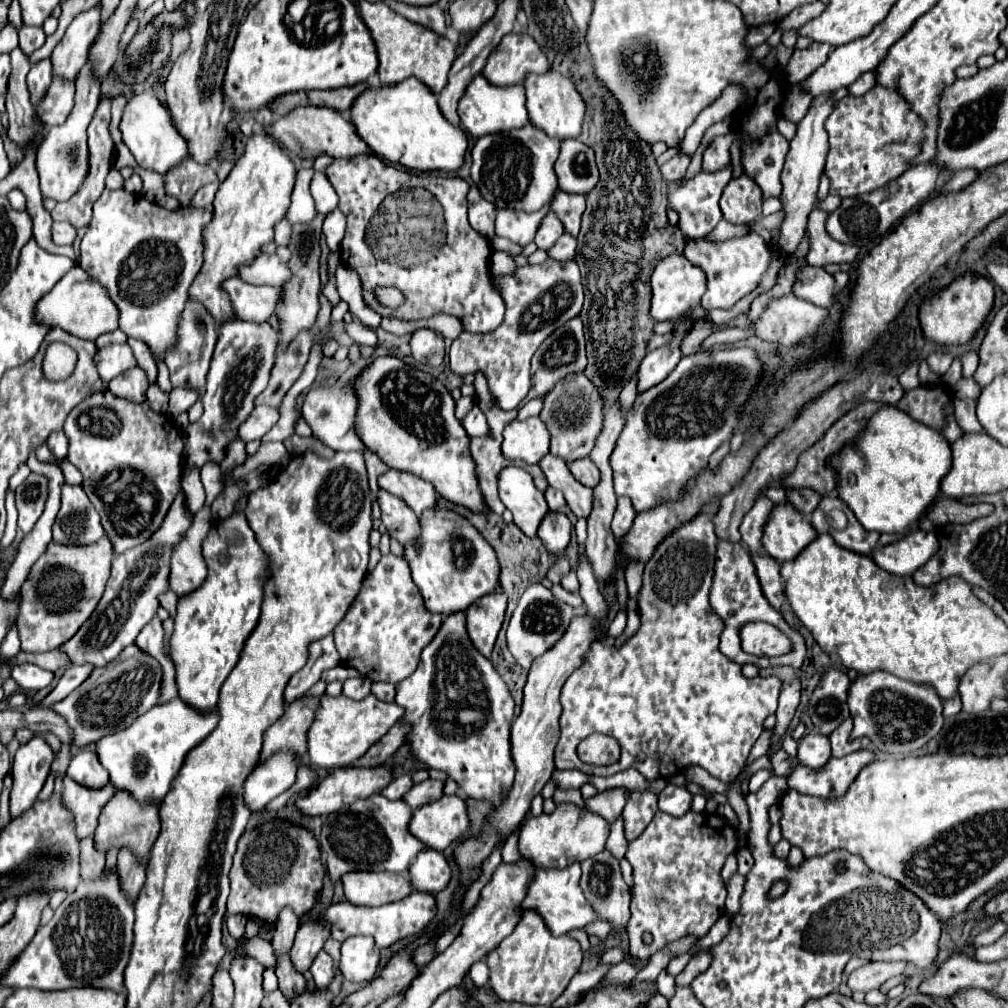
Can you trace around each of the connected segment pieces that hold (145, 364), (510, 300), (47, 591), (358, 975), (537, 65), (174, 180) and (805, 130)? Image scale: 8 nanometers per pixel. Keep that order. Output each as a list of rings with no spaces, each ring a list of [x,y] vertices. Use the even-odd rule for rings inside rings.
[[[128,339],[128,345],[130,345],[130,349],[132,349],[132,353],[134,353],[136,361],[138,361],[138,365],[146,371],[148,381],[156,383],[154,377],[158,377],[158,367],[156,367],[156,361],[154,361],[150,349],[146,349],[146,345],[142,345],[142,341],[136,341],[136,339]]]
[[[550,259],[544,265],[528,263],[524,267],[518,267],[512,275],[506,275],[506,277],[496,275],[494,279],[498,281],[498,285],[502,285],[502,295],[506,301],[506,321],[502,321],[502,329],[496,329],[494,333],[478,333],[478,335],[460,333],[450,347],[450,369],[458,377],[464,377],[466,373],[472,373],[472,371],[482,371],[500,407],[508,411],[508,409],[514,409],[530,391],[530,359],[534,351],[550,333],[556,331],[556,327],[560,327],[562,323],[566,323],[568,319],[580,313],[584,293],[582,293],[582,277],[580,277],[580,269],[576,261]]]
[[[102,537],[94,545],[70,547],[48,543],[46,551],[32,565],[24,585],[18,609],[18,633],[22,641],[22,651],[26,653],[48,653],[68,639],[84,625],[84,621],[96,609],[106,581],[110,579],[110,563],[114,557],[112,543]]]
[[[348,937],[342,943],[340,971],[346,981],[368,983],[376,977],[378,969],[378,949],[374,947],[372,937]]]
[[[508,33],[488,55],[482,75],[492,85],[522,83],[526,73],[546,73],[550,69],[546,55],[528,33]]]
[[[186,157],[182,163],[178,163],[176,167],[168,169],[164,173],[164,189],[166,189],[166,195],[176,197],[180,201],[180,205],[186,207],[192,203],[196,191],[202,185],[216,181],[216,179],[218,177],[212,167],[202,169],[202,165],[198,165],[190,157]]]
[[[830,91],[822,93],[820,97],[814,97],[806,117],[798,123],[796,137],[790,141],[790,151],[786,155],[786,163],[784,163],[784,171],[782,171],[784,191],[780,197],[784,203],[784,211],[786,211],[786,219],[780,229],[780,247],[786,253],[796,251],[796,247],[804,235],[808,213],[814,209],[818,181],[820,181],[820,175],[824,173],[824,163],[826,163],[826,155],[828,155],[828,133],[824,129],[824,123],[828,119],[830,111],[834,109],[834,103],[836,103],[834,93],[830,93]]]

